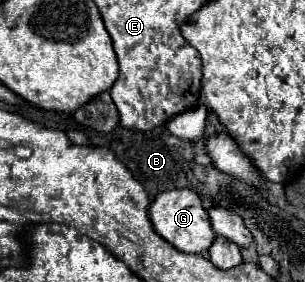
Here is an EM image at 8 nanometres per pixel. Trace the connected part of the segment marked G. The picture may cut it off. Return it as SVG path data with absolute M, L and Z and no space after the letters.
M168 190L162 192L154 198L154 202L148 208L150 220L154 230L174 248L178 248L180 252L188 252L188 254L200 254L204 250L210 248L210 244L214 242L216 234L210 226L210 216L202 206L200 196L194 190Z

